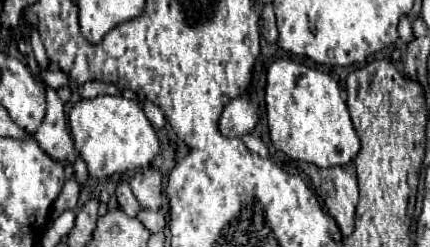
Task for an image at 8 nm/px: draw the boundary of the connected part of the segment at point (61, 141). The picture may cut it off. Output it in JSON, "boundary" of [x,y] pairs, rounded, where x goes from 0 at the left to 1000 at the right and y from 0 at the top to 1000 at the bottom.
{"boundary":[[[109,352],[105,385],[109,385],[109,457],[100,474],[100,498],[77,538],[77,563],[119,644],[147,668],[165,668],[179,644],[179,619],[147,457],[147,409],[119,352]]]}

